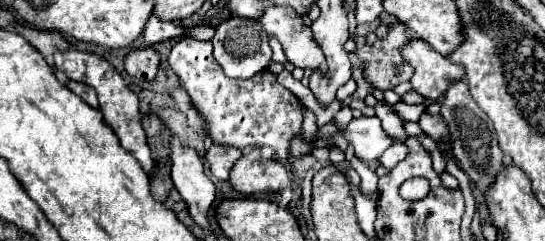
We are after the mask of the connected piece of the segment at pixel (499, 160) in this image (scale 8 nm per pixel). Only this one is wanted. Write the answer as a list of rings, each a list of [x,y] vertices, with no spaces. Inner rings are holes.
[[[456,81],[446,91],[440,107],[442,107],[440,115],[444,117],[444,121],[448,123],[450,133],[452,133],[454,159],[458,161],[460,169],[470,177],[472,185],[484,193],[488,189],[488,185],[494,185],[496,177],[504,169],[504,153],[498,147],[492,121],[488,121],[488,115],[484,111],[480,111],[480,107],[474,103],[474,99],[468,91],[468,83],[464,83],[464,81]]]

